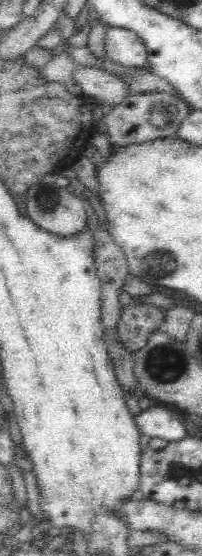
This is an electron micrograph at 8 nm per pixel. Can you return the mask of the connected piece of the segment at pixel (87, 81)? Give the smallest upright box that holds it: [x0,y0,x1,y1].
[72,66,127,107]

